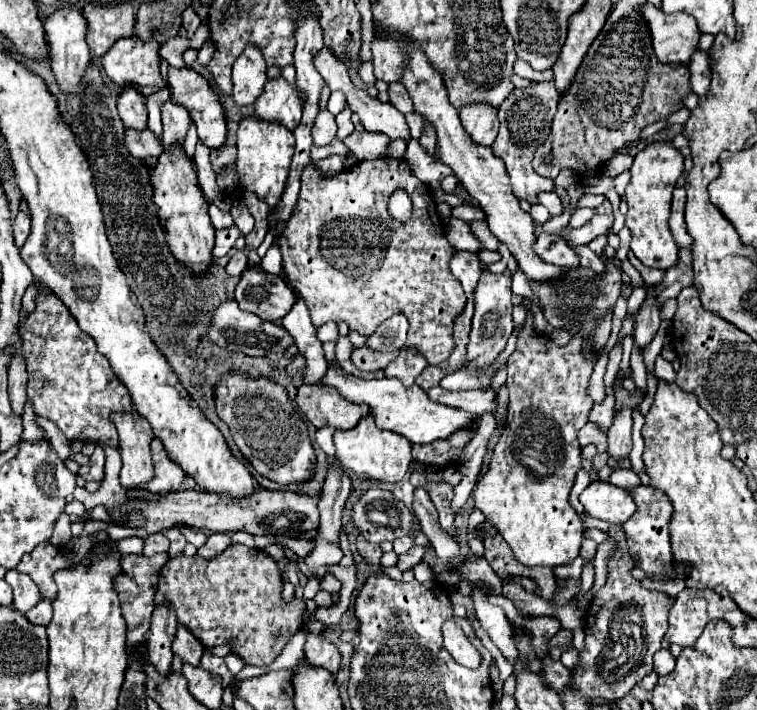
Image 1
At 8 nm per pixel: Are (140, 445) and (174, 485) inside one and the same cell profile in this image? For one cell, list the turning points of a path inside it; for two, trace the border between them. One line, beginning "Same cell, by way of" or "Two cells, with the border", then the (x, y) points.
Two cells, with the border (143, 487), (145, 484), (148, 484), (154, 478), (154, 462), (152, 459), (151, 442), (152, 439), (155, 438)

